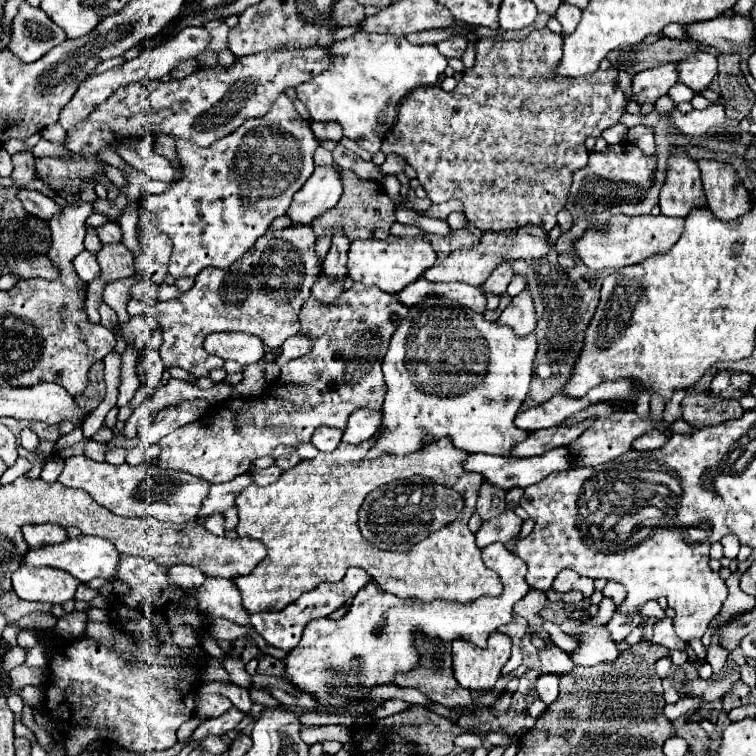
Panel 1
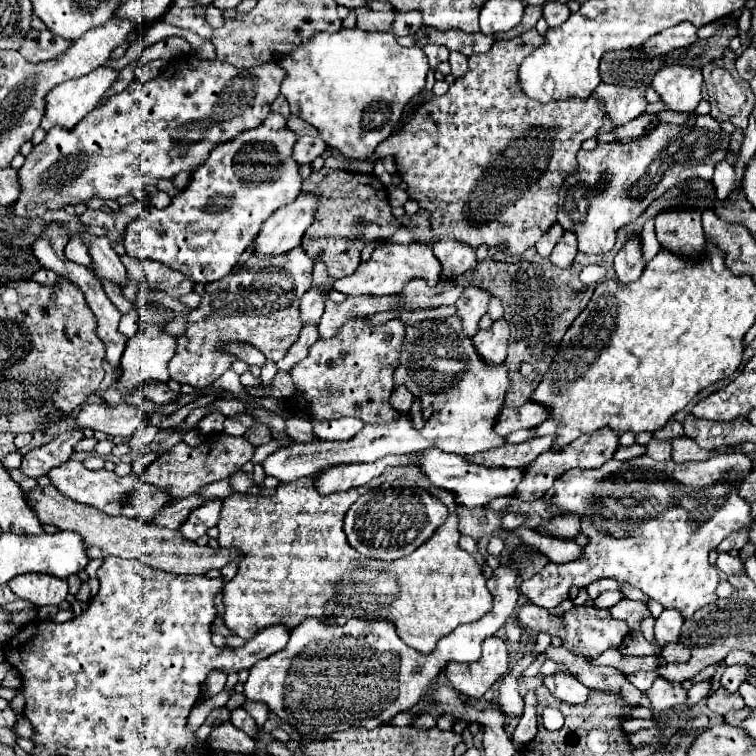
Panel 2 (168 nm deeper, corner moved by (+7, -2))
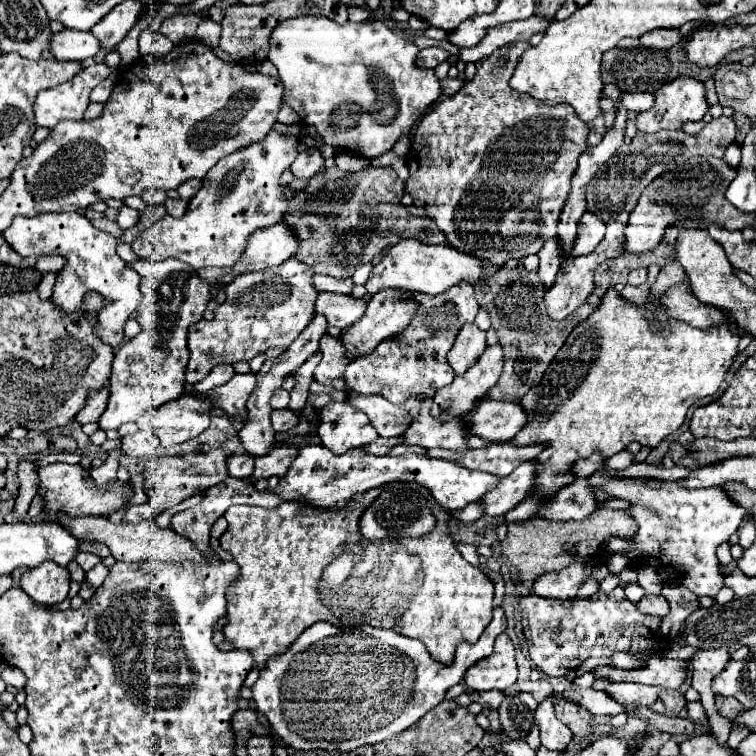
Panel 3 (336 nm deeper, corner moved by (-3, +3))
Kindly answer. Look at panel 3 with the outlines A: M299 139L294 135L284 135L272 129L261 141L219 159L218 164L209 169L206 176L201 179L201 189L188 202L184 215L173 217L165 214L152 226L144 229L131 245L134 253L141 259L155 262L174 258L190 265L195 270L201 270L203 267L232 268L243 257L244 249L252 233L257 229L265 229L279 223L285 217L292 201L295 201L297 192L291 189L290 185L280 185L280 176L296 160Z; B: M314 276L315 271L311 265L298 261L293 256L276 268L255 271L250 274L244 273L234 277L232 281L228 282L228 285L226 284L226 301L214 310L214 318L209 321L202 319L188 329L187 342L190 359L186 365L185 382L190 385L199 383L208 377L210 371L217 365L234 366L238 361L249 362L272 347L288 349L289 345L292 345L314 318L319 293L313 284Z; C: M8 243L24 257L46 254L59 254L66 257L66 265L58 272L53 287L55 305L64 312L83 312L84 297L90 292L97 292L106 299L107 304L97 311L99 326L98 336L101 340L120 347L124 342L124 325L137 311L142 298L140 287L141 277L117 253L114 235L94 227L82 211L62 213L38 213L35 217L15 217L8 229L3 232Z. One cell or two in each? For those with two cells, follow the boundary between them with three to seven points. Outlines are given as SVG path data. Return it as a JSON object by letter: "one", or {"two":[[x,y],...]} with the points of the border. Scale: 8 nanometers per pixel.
{"A":"one","B":"one","C":"one"}

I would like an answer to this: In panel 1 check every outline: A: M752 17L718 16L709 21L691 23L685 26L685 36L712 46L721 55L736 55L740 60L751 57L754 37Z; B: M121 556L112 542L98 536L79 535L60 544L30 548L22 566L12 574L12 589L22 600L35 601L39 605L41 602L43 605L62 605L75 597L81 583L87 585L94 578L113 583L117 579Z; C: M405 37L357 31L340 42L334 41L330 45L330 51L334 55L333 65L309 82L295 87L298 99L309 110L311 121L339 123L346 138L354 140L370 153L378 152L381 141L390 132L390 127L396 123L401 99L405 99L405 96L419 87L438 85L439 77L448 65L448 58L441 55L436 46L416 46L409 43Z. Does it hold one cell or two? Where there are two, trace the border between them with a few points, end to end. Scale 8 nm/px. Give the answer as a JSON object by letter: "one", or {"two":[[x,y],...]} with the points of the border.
{"A":"one","B":{"two":[[22,564],[59,567],[82,582]]},"C":"one"}

